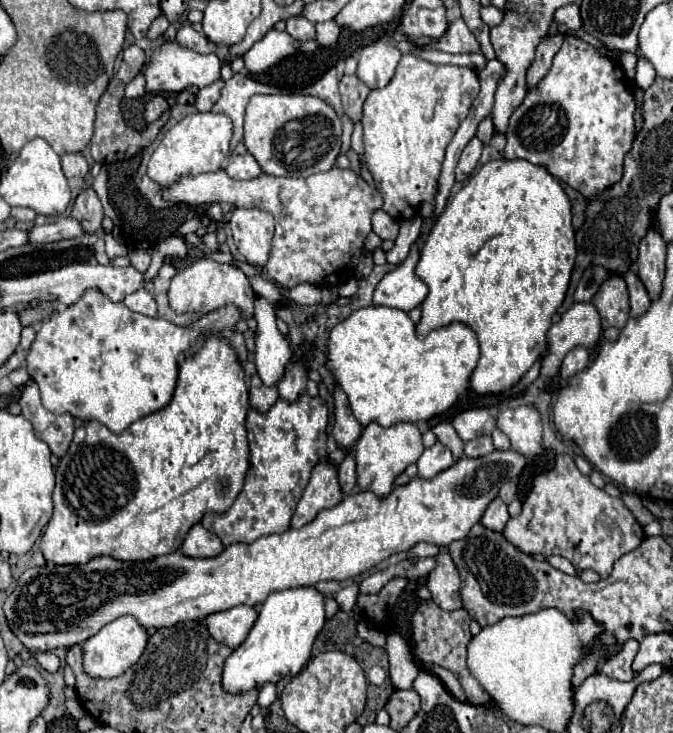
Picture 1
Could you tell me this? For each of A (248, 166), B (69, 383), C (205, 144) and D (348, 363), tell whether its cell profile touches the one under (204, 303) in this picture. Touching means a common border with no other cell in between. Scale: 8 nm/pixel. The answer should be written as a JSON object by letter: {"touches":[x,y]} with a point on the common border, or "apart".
{"A":"apart","B":{"touches":[225,305]},"C":"apart","D":"apart"}

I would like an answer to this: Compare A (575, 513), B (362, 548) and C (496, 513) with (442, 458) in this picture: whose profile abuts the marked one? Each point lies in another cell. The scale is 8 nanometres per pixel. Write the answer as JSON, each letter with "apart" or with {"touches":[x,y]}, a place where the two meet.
{"A":"apart","B":{"touches":[438,472]},"C":"apart"}

